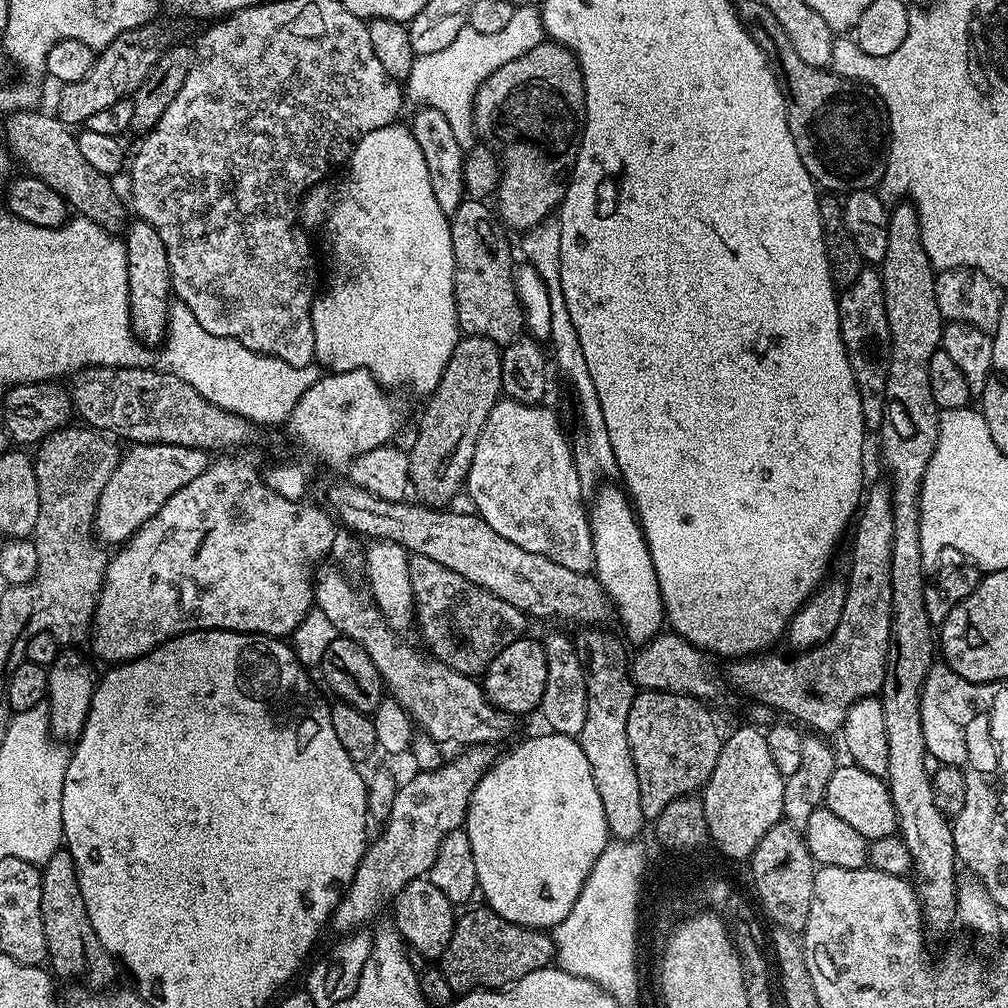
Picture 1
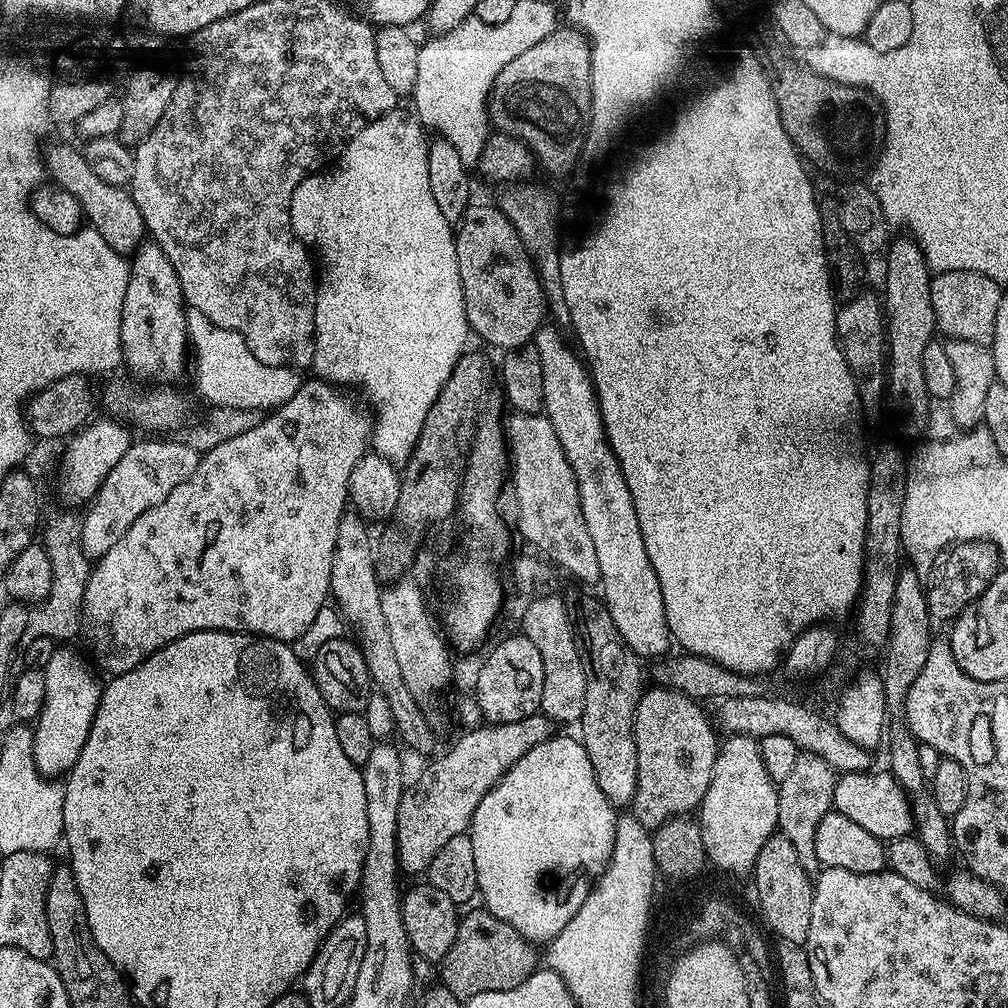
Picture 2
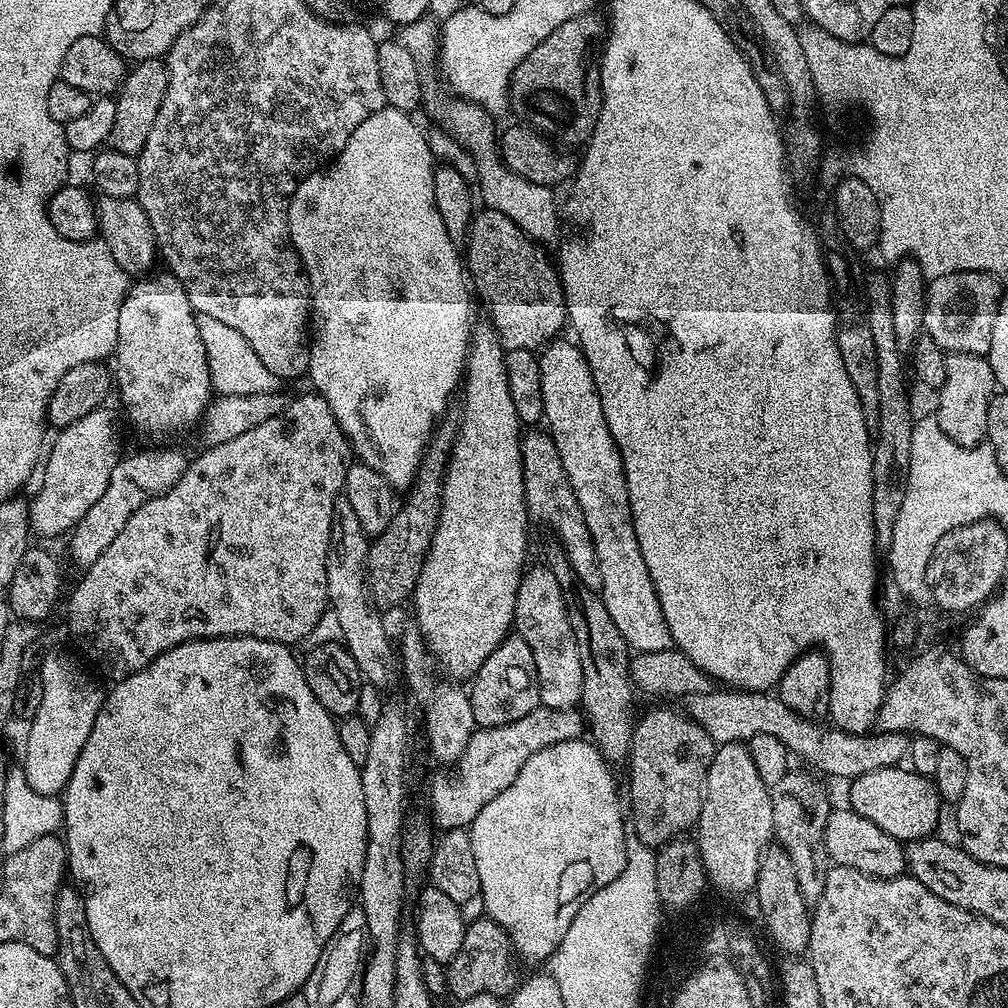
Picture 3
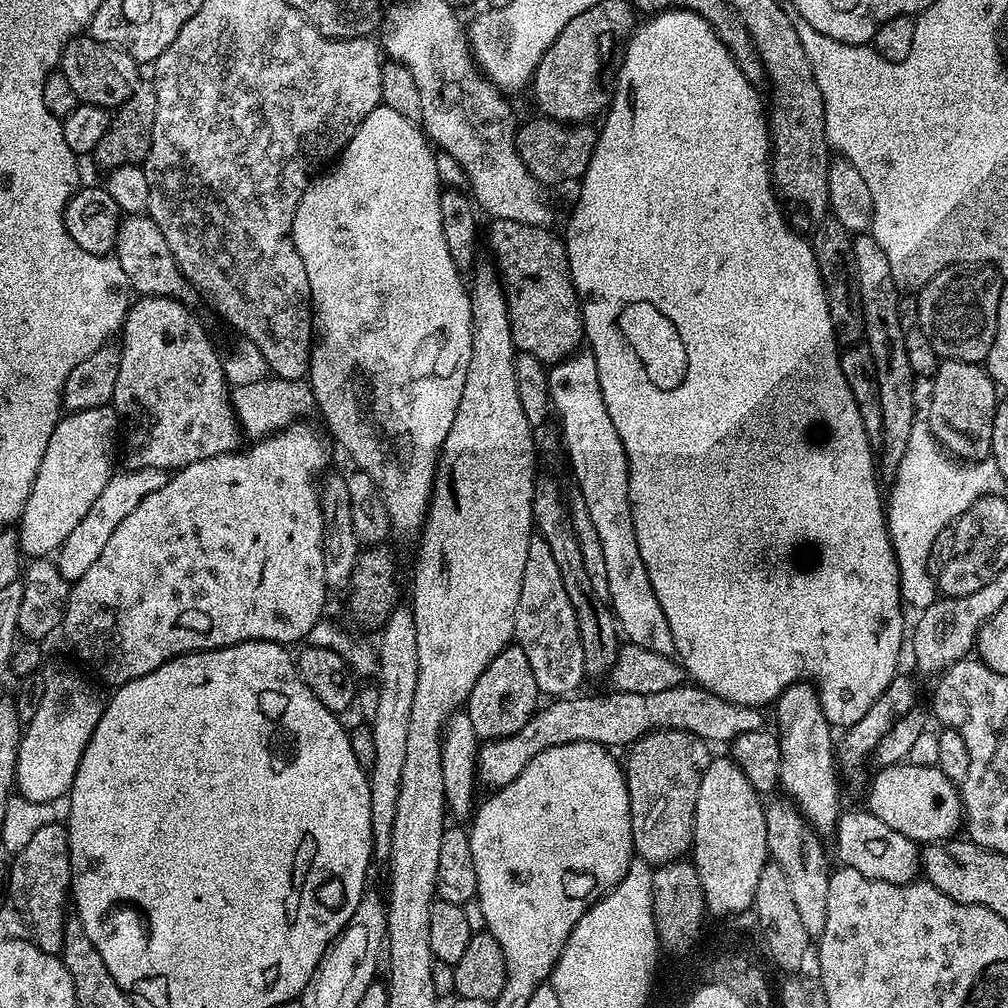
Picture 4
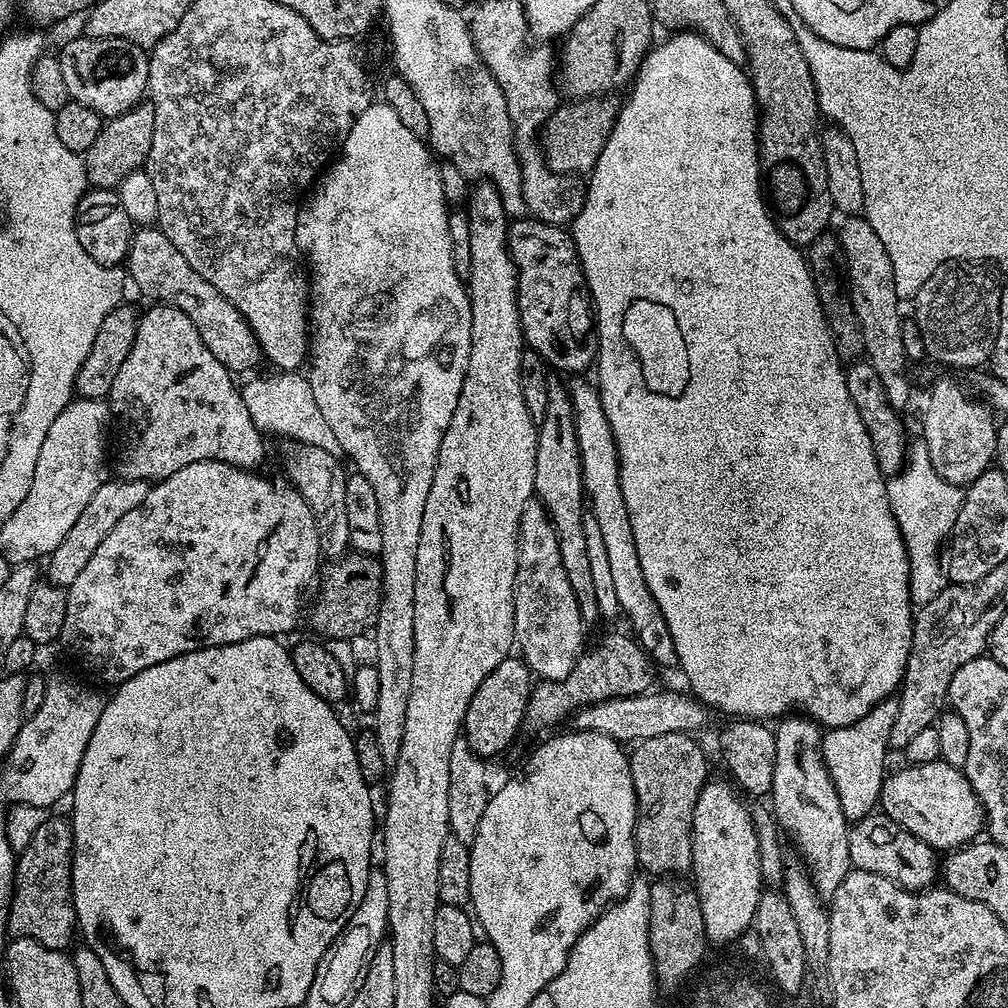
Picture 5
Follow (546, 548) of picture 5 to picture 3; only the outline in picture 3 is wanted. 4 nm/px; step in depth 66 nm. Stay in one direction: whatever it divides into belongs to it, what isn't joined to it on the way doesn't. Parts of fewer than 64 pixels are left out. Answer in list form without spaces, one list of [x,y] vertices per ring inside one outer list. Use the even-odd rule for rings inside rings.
[[[547,565],[529,567],[521,576],[513,627],[515,633],[524,638],[532,650],[541,705],[550,709],[577,707],[582,690],[582,662],[578,655],[577,639],[566,612],[565,599],[562,598],[557,578]]]

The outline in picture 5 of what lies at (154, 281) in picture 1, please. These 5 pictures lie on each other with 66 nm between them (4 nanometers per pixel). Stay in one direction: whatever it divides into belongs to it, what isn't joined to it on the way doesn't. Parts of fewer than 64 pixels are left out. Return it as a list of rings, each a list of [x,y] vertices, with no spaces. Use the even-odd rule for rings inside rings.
[[[168,304],[151,305],[148,313],[139,317],[136,325],[134,346],[126,354],[118,374],[114,377],[114,386],[106,397],[114,424],[120,427],[120,453],[115,453],[115,475],[121,480],[146,480],[159,482],[178,474],[182,466],[199,460],[217,460],[223,464],[232,464],[235,468],[259,469],[264,460],[264,440],[261,430],[251,420],[241,396],[241,389],[235,384],[233,373],[206,350],[202,334],[182,310]]]

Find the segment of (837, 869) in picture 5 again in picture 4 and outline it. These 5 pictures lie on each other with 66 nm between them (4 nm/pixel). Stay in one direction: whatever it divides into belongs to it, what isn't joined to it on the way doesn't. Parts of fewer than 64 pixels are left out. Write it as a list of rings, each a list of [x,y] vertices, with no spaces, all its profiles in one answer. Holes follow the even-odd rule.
[[[801,682],[798,684],[792,684],[786,690],[782,690],[782,694],[774,701],[774,709],[776,708],[776,724],[778,729],[778,735],[780,738],[780,749],[782,750],[782,770],[780,771],[780,788],[783,795],[787,796],[789,800],[793,800],[797,806],[800,807],[800,812],[807,818],[808,823],[821,834],[832,834],[836,830],[836,822],[840,818],[842,811],[842,805],[840,805],[840,780],[836,777],[838,773],[838,756],[834,751],[834,736],[832,740],[832,731],[834,731],[833,725],[826,718],[826,714],[822,710],[822,702],[820,701],[820,693],[816,691],[815,683]]]

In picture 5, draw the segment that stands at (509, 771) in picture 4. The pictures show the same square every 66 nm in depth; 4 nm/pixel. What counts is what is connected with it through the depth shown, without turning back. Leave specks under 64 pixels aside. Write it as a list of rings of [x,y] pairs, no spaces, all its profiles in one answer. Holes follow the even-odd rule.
[[[649,690],[640,696],[623,696],[613,700],[603,700],[581,708],[575,713],[575,727],[581,732],[597,732],[621,742],[639,742],[646,738],[658,738],[658,734],[686,732],[700,734],[705,731],[704,723],[710,715],[709,709],[695,696],[680,692],[656,692]]]

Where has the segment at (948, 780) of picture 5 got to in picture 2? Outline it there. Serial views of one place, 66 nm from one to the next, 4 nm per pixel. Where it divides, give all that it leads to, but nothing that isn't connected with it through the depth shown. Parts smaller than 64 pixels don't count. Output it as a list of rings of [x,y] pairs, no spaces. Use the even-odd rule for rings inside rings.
[[[891,771],[846,772],[837,779],[834,786],[832,806],[835,811],[846,814],[850,822],[858,822],[870,834],[885,842],[909,835],[914,828],[912,800],[899,781],[892,777]]]

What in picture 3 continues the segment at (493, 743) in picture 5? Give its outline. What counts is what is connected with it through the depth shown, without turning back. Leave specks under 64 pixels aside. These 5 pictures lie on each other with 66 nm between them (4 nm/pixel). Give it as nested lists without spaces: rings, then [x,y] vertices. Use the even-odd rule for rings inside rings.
[[[510,634],[504,639],[476,672],[468,693],[477,727],[506,725],[538,708],[541,703],[534,656],[524,638]]]

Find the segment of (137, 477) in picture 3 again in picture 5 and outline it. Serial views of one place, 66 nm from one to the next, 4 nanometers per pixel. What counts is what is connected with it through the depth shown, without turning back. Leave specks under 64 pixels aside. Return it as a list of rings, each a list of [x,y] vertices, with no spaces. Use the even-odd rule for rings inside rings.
[[[108,478],[98,490],[94,490],[94,498],[86,502],[86,510],[78,514],[78,522],[70,526],[66,538],[58,542],[58,546],[53,550],[52,555],[47,557],[48,564],[47,579],[59,588],[67,590],[72,585],[74,578],[82,574],[82,569],[86,567],[86,562],[90,562],[90,557],[94,555],[94,550],[102,546],[102,538],[118,526],[118,518],[123,518],[125,514],[130,514],[146,498],[150,484],[146,480],[121,480],[119,478]]]

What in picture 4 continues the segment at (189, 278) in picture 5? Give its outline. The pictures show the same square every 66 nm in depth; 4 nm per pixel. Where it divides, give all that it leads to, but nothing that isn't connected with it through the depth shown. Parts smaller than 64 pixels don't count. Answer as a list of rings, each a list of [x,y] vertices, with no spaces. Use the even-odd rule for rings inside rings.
[[[128,214],[116,225],[116,247],[114,259],[122,266],[122,274],[126,274],[129,289],[140,296],[168,296],[181,302],[191,301],[193,285],[182,274],[176,260],[166,246],[166,238],[162,238],[162,230],[147,214]]]

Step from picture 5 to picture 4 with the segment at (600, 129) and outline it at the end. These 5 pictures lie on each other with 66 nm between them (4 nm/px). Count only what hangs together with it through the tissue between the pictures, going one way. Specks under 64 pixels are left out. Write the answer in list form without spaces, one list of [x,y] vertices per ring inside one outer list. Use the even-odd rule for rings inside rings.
[[[535,118],[519,125],[516,129],[516,150],[526,170],[541,186],[564,184],[567,180],[579,181],[590,166],[598,135],[591,123],[561,124],[558,120]]]

